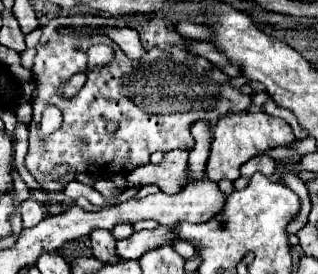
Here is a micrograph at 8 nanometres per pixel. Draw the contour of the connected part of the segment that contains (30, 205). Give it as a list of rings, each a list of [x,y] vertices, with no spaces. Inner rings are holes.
[[[26,200],[22,202],[22,226],[24,228],[32,228],[36,226],[36,222],[44,220],[44,210],[42,210],[42,204],[34,202],[34,200]]]

